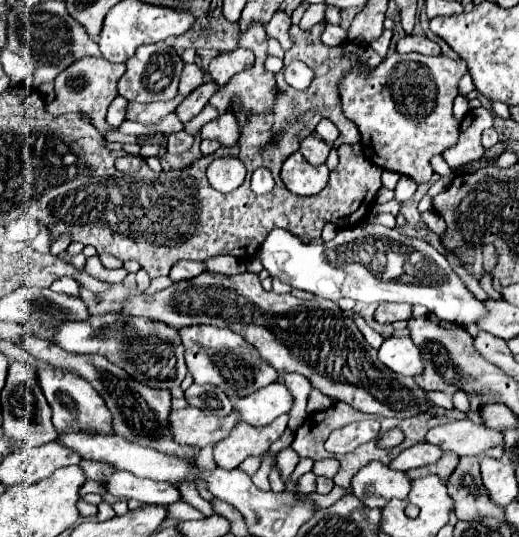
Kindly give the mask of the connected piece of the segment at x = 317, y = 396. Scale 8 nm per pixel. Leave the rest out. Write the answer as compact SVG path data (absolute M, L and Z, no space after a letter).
M311 390L309 392L309 402L307 402L307 412L309 414L311 412L321 412L321 410L325 410L329 406L331 406L331 398L329 396L321 394L319 390Z

